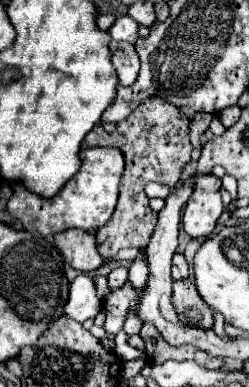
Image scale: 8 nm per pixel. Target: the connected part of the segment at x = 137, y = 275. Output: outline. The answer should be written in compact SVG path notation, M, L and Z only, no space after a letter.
M136 258L128 272L130 272L128 282L132 284L132 288L136 292L140 292L144 288L144 284L146 284L146 278L148 278L148 264L146 264L146 260L144 258Z

